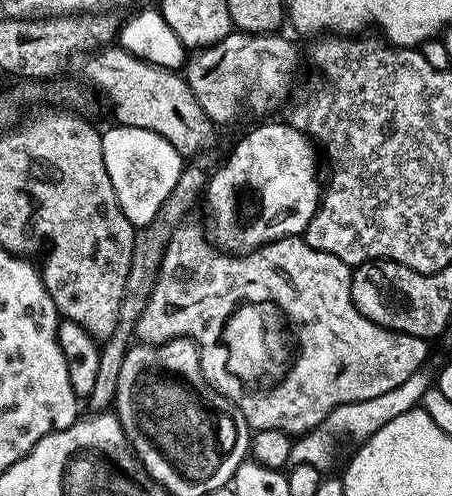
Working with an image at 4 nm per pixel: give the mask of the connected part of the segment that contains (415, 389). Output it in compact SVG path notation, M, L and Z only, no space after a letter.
M423 365L414 371L409 378L401 382L401 386L393 387L388 393L379 394L374 398L362 399L361 402L343 403L330 412L322 422L307 433L300 435L291 446L289 461L292 465L307 464L318 469L324 469L325 462L333 458L335 436L351 436L355 442L367 440L385 423L397 418L398 414L407 413L416 407L424 396L424 392L433 386L434 369L430 365Z

